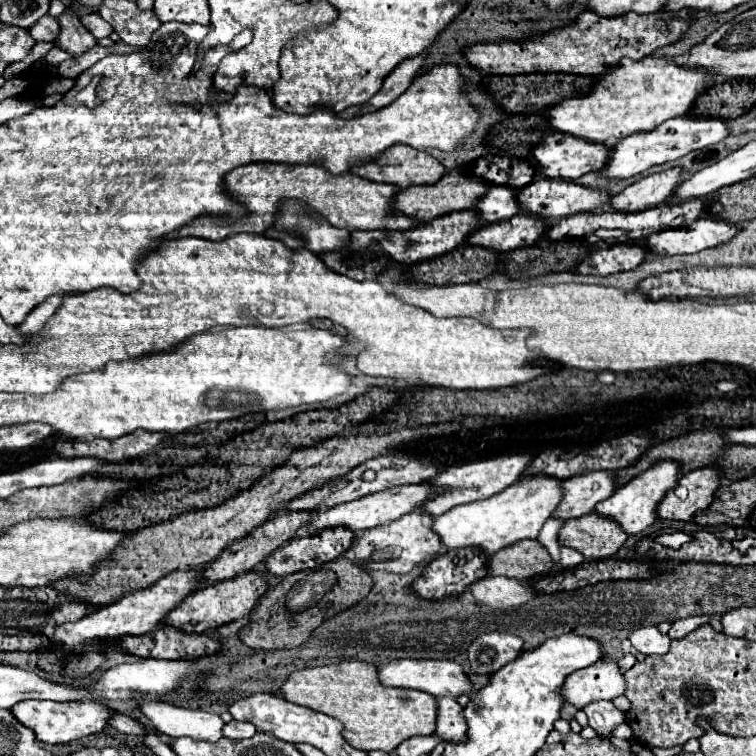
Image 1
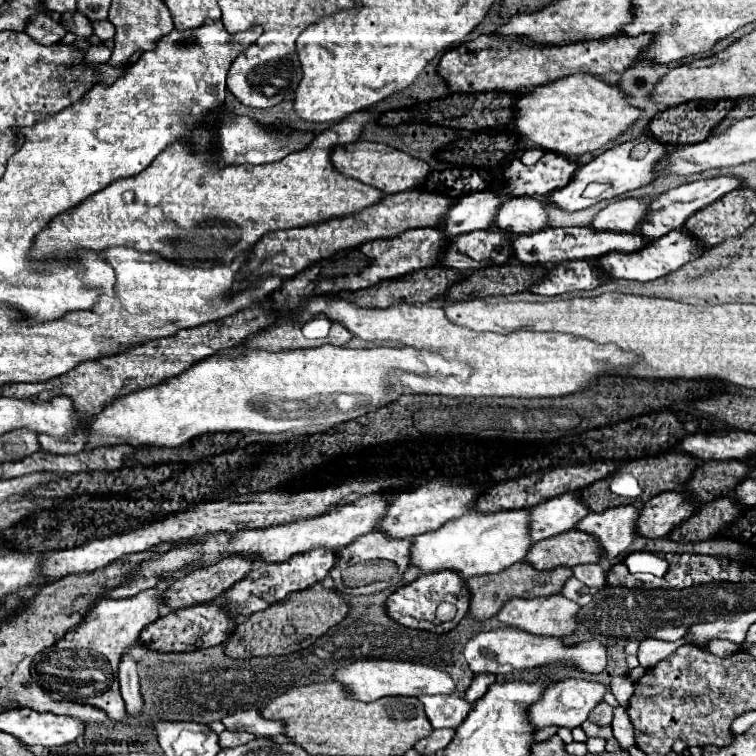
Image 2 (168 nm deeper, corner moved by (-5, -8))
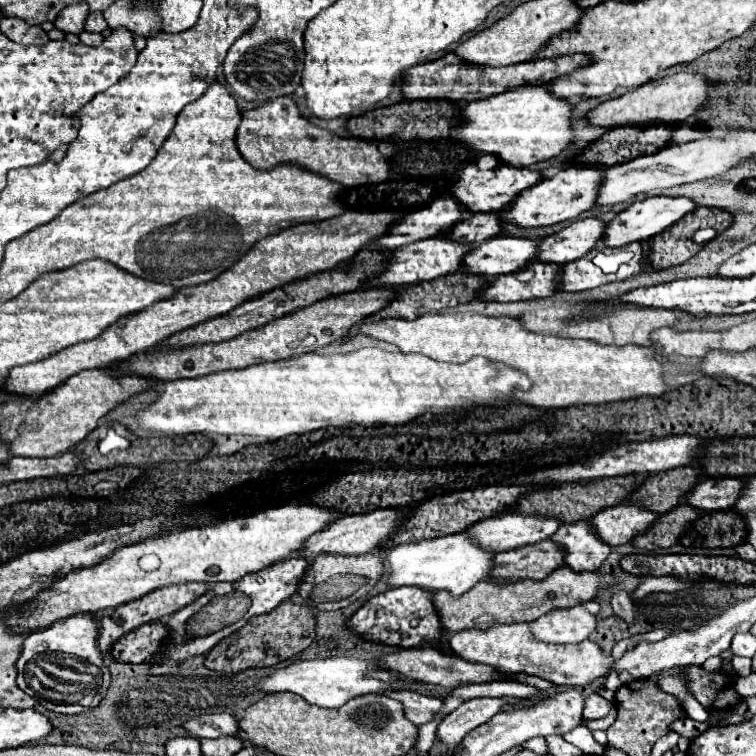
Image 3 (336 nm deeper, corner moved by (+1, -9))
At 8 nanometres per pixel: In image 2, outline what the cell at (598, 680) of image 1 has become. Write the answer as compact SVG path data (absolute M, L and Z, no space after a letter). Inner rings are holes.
M564 679L560 683L552 683L542 693L542 697L528 707L528 721L534 725L534 729L542 729L550 725L566 727L566 729L580 727L588 719L590 709L594 709L594 705L598 705L604 699L606 691L608 687L604 687L602 683L584 681L584 679Z

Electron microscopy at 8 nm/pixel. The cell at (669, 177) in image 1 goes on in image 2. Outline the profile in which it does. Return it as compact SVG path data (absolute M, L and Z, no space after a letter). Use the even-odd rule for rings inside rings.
M622 199L614 201L604 207L600 213L594 215L590 227L596 231L618 231L618 233L632 233L646 215L648 205L640 199Z

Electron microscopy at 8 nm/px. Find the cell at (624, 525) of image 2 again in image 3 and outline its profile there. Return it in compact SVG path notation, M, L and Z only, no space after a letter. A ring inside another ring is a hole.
M586 520L562 524L552 540L564 548L564 562L576 572L596 572L610 554L610 546L596 536L592 524Z

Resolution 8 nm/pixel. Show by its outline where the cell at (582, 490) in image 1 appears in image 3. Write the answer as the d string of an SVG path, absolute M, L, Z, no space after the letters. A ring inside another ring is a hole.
M504 512L494 518L486 518L468 528L468 534L490 552L506 552L526 544L548 540L560 526L560 520L538 514Z

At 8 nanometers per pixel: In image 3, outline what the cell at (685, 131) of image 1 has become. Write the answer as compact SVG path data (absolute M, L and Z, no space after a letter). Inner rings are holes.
M568 166L560 170L554 178L544 178L536 186L518 194L518 198L510 204L508 210L500 214L500 218L508 224L516 224L520 228L538 228L538 226L552 226L564 220L574 220L584 210L590 210L596 204L596 194L600 182L604 182L604 166Z

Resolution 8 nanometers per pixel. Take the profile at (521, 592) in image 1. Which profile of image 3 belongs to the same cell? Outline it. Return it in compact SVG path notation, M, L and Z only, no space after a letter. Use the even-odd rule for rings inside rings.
M572 606L568 610L550 610L548 614L528 622L532 634L544 642L582 642L586 640L594 628L596 618L584 610L584 606Z

